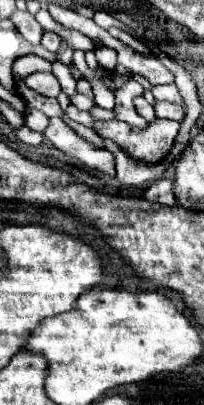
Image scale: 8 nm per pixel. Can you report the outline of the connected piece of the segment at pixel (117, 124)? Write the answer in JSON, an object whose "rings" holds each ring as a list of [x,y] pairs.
{"rings":[[[73,104],[68,106],[67,114],[71,120],[84,124],[84,126],[90,126],[90,128],[94,128],[100,136],[114,140],[114,142],[116,142],[120,148],[124,148],[132,158],[142,160],[142,162],[146,162],[146,164],[154,164],[154,162],[162,160],[162,158],[168,154],[168,150],[172,148],[174,138],[176,138],[176,134],[178,134],[178,128],[180,128],[178,122],[174,122],[174,120],[162,120],[162,118],[152,120],[144,130],[142,130],[142,128],[132,128],[132,126],[128,126],[126,122],[120,122],[120,120],[98,120],[98,118],[94,118],[90,112],[81,111]]]}

